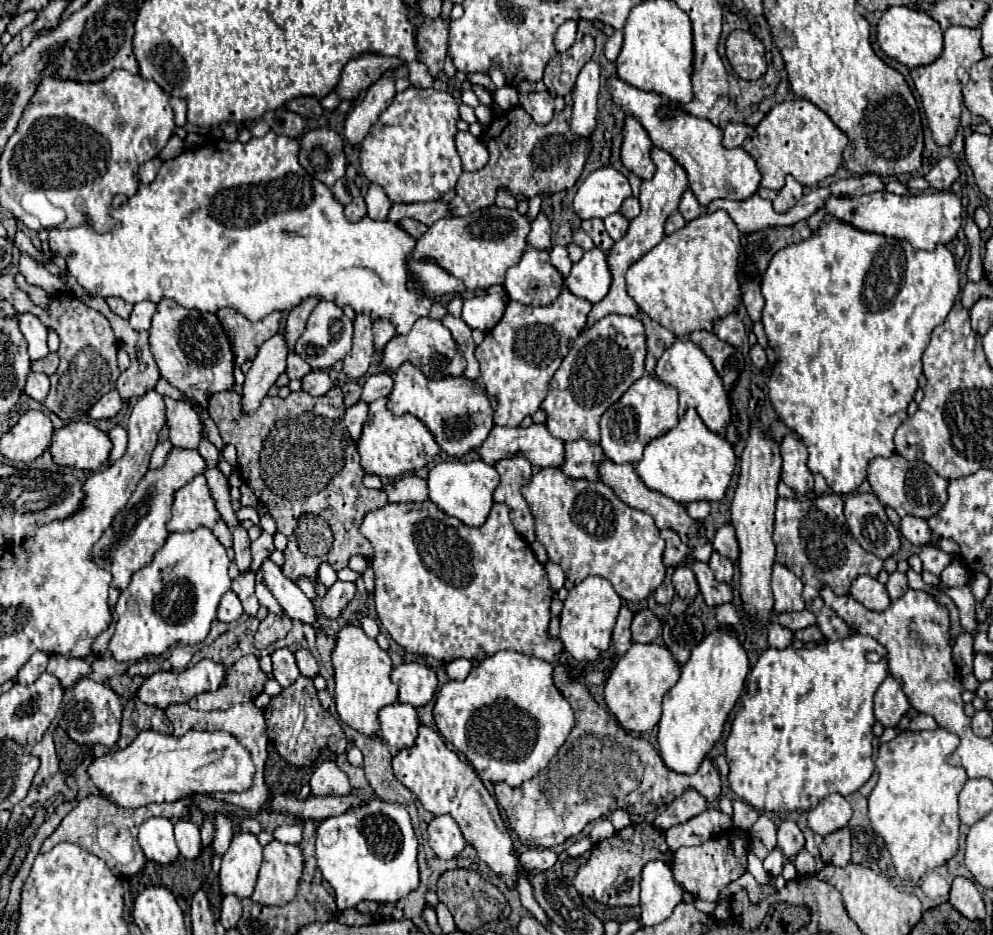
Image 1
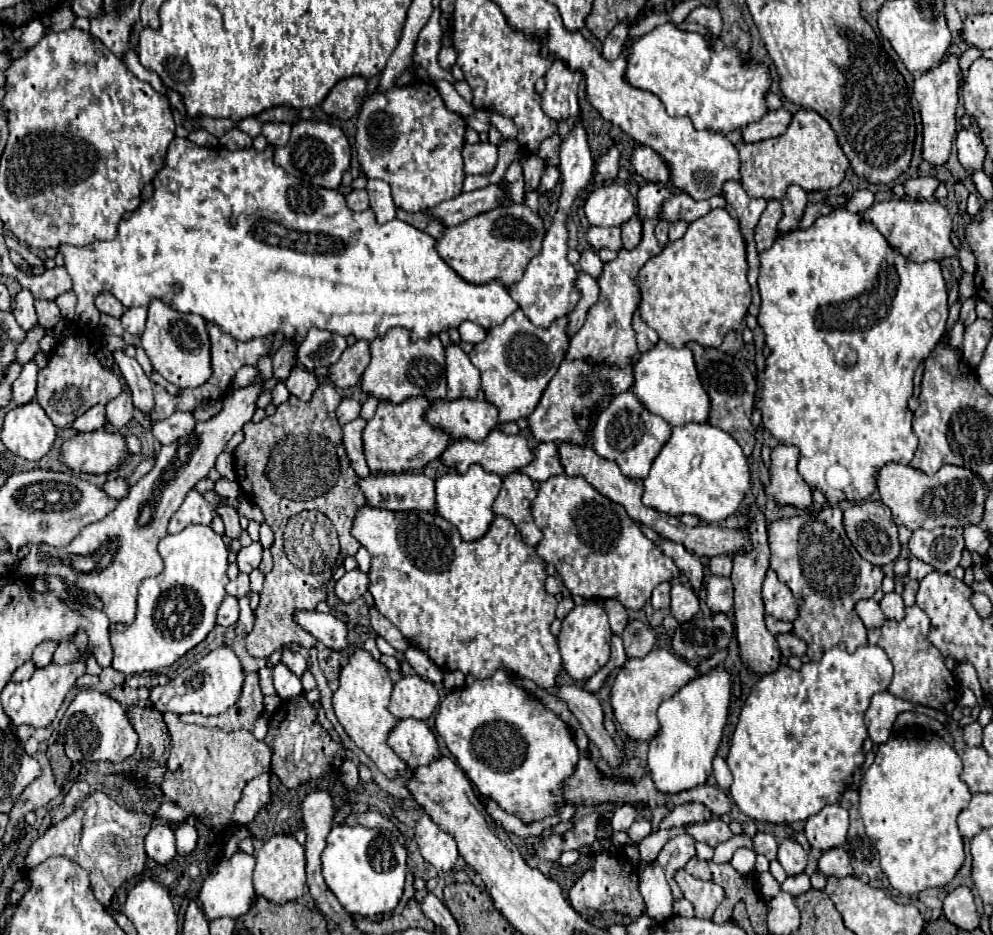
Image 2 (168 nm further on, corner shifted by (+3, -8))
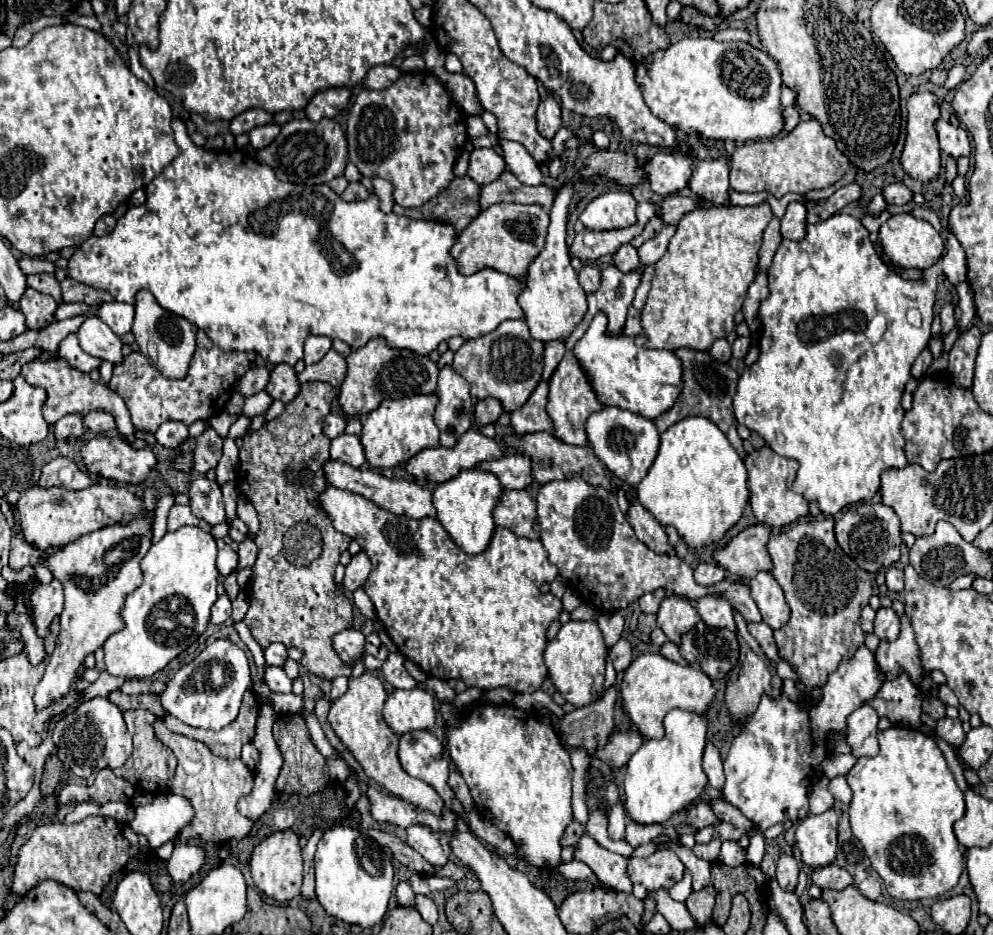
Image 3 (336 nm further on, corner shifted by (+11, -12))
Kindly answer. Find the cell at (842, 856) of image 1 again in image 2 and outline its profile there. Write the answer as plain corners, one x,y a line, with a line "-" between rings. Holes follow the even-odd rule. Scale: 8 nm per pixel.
834,847
822,853
822,857
818,859
818,869
820,873
828,875
836,875
836,877
846,877
846,875
854,875
852,867
850,867
850,859
848,853
842,847

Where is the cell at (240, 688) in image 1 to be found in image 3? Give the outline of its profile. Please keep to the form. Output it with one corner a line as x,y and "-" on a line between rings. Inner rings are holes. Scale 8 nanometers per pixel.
246,691
236,721
232,721
230,725
226,725
220,731
194,729
194,727
182,723
180,719
176,719
172,715
164,717
164,725
178,735
202,741
214,755
220,755
220,757
226,757
226,759
240,759
242,745
250,743
252,737
254,737
258,711
260,711
260,703
258,703
256,695
252,691

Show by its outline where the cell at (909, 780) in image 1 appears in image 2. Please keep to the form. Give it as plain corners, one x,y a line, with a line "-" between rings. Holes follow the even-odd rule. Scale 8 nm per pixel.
918,731
908,735
890,737
876,751
876,759
866,769
860,787
860,817
866,835
880,855
880,865
890,885
900,893
920,893
928,887
948,885
964,863
964,843
956,825
958,813
968,805
970,791
960,779
962,761
958,753
936,733

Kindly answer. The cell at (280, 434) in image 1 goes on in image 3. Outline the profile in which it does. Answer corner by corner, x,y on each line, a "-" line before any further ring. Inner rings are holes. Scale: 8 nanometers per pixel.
304,383
298,397
286,405
278,419
268,421
256,433
244,435
244,445
240,447
240,473
236,479
238,491
250,499
260,521
260,531
256,535
258,559
252,567
250,609
244,623
262,649
274,641
280,641
286,647
298,647
304,655
300,663
316,677
328,681
334,681
340,675
352,677
352,669
332,647
332,635
350,629
354,621
352,603
346,595
336,591
334,583
334,569
340,561
340,553
348,549
352,539
338,533
330,517
316,505
318,495
326,489
322,465
330,459
330,439
322,433
322,423
330,413
334,397
336,389
330,383
-
296,523
312,523
318,527
322,535
320,557
302,569
284,559
286,567
280,569
278,559
284,555
284,535

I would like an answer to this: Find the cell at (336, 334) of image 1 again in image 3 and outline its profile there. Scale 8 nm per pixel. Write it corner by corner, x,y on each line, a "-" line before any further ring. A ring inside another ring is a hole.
310,335
304,343
304,363
306,365
314,365
318,363
326,351
332,347
332,341
328,337
316,337
316,335

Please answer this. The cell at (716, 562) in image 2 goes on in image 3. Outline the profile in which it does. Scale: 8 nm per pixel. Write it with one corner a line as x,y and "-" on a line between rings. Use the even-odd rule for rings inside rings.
700,563
694,569
694,579
700,585
714,585
720,583
726,577
726,571
720,565
710,565
710,563

